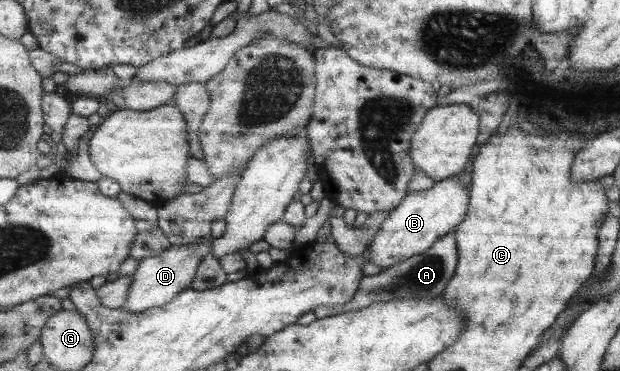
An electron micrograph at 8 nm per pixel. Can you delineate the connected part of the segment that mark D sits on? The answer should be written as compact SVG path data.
M209 235L204 238L203 242L199 241L192 245L173 245L161 256L141 260L134 273L133 288L121 309L130 313L140 313L173 302L193 284L197 270L201 266L201 260L212 254L213 247L214 238Z

